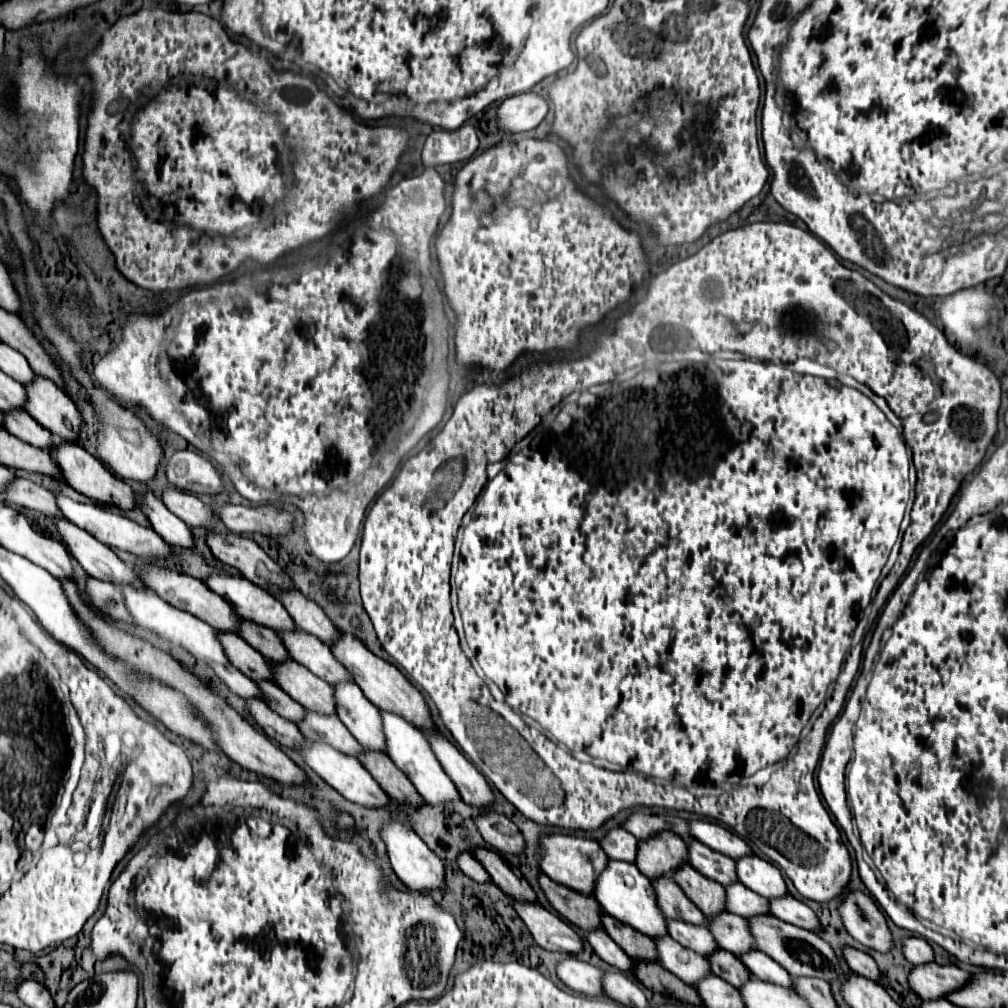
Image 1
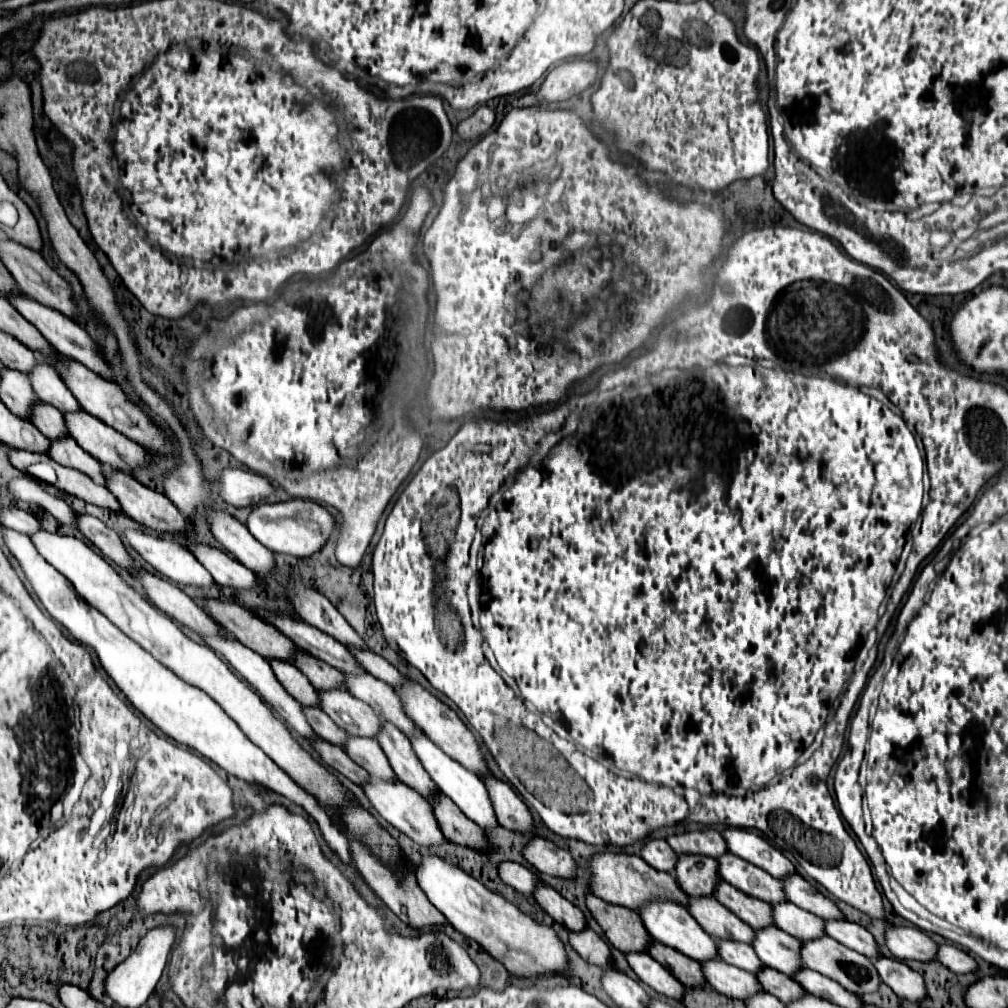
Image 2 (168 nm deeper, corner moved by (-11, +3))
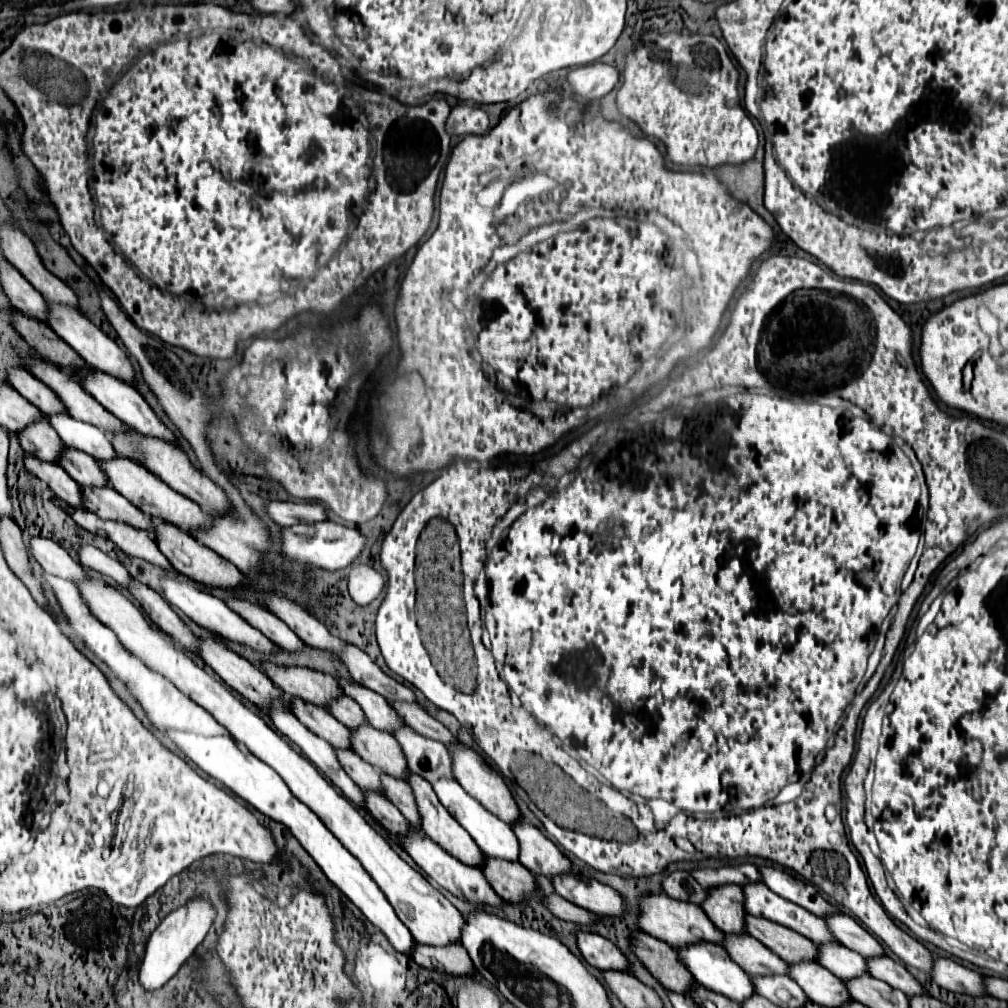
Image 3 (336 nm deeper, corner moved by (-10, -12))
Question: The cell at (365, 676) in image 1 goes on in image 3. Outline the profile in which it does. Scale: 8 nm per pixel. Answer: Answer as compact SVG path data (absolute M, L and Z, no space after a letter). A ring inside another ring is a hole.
M456 744L456 746L450 746L448 748L450 754L452 754L452 762L454 762L454 776L458 780L458 784L472 796L476 798L482 806L486 806L492 814L496 814L500 820L504 820L506 824L518 824L522 822L522 814L520 814L520 808L508 788L508 784L504 782L504 778L492 770L482 756L478 756L472 748L466 748L462 744Z

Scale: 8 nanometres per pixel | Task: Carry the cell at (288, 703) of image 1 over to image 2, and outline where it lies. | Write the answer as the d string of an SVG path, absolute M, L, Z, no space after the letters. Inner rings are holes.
M303 707L303 713L311 725L311 729L323 737L325 741L331 741L335 745L343 745L343 737L347 737L347 733L343 729L339 729L319 707Z

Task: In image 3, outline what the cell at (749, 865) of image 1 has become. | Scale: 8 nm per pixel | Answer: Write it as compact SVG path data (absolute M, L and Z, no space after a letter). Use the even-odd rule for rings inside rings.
M836 914L836 916L828 916L826 922L830 924L830 930L834 930L834 936L846 948L850 948L866 958L880 958L886 954L882 944L864 926L860 926L852 916Z

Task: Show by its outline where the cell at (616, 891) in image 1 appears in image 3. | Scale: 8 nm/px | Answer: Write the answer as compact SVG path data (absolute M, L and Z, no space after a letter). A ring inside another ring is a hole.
M700 942L700 944L686 946L686 948L676 948L676 950L678 950L682 962L688 966L688 970L694 974L696 982L702 984L704 988L714 990L716 994L722 994L738 1004L746 1002L748 998L752 998L756 994L756 988L754 988L754 982L750 980L750 976L734 960L730 960L728 952L722 946Z

